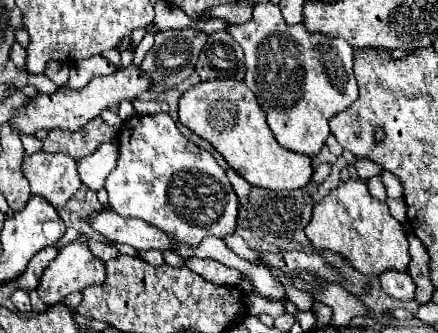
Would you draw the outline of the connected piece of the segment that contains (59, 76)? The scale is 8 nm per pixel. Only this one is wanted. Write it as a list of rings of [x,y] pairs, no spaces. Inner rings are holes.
[[[50,61],[46,66],[44,74],[56,83],[58,87],[63,87],[69,79],[69,66],[59,61]]]

